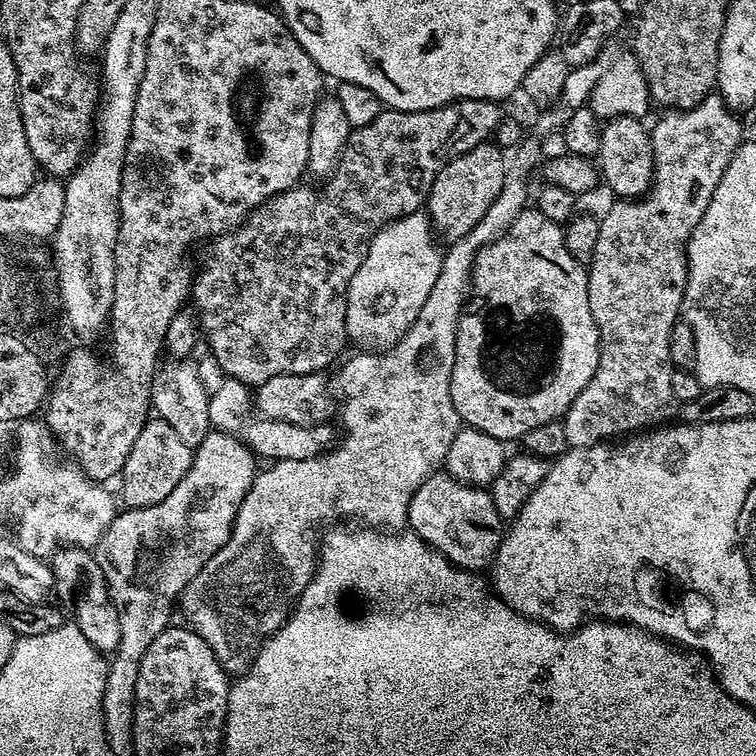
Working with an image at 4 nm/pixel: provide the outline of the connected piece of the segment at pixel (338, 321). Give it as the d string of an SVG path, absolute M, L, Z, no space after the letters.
M455 100L453 104L446 104L443 108L431 108L421 112L382 110L378 114L378 118L374 118L374 122L370 122L370 126L357 128L348 136L348 145L344 147L344 152L340 155L340 164L336 167L335 172L327 177L325 184L328 185L321 190L320 196L314 189L304 188L305 186L297 186L285 192L279 192L277 196L264 201L259 208L255 209L240 227L215 237L207 245L209 248L208 253L204 256L204 261L198 264L198 271L192 282L190 300L191 303L196 303L194 312L198 317L199 331L202 333L203 339L204 336L208 339L208 348L212 351L217 366L224 371L223 375L230 379L237 379L238 382L247 386L258 386L262 382L270 382L270 378L278 378L282 374L323 373L324 368L330 367L329 369L331 369L341 359L340 351L343 350L344 344L349 343L348 327L346 326L348 287L354 274L358 274L358 266L362 266L362 262L366 258L370 242L387 224L399 220L401 216L419 212L425 207L430 190L436 181L436 175L448 163L454 158L474 150L474 146L495 137L496 127L506 118L506 112L500 108L503 107L494 100Z

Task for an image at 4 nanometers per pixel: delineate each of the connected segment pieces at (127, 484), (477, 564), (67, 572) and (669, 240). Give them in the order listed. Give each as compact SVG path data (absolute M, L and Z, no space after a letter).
M149 418L142 426L142 434L138 434L134 441L134 447L118 477L125 505L128 508L149 508L162 502L162 498L166 498L166 494L170 494L170 490L182 482L186 470L190 470L193 451L190 446L186 446L186 442L182 442L182 438L178 438L170 422Z
M444 470L433 472L418 486L408 507L406 524L457 568L469 570L487 569L502 539L502 521L491 491L455 480Z
M61 547L52 553L50 565L53 572L55 599L59 607L70 617L71 623L86 637L86 642L105 654L115 653L122 629L118 627L118 610L108 597L106 578L95 555L86 548Z
M718 94L708 96L694 108L680 111L668 110L661 116L664 117L656 125L651 125L650 128L652 157L654 158L656 175L653 177L652 187L646 193L646 198L617 199L615 201L617 204L605 216L599 217L598 243L594 246L594 254L586 271L588 273L590 314L594 314L594 322L598 326L598 334L600 335L600 361L598 362L598 370L594 370L594 378L590 378L586 390L582 390L582 394L578 394L578 398L574 398L574 402L562 417L569 448L589 448L595 444L611 441L613 438L624 438L629 434L639 433L641 430L652 430L657 426L667 425L673 419L671 416L675 412L677 415L678 412L678 402L674 398L674 386L670 386L670 378L674 371L670 358L670 330L674 330L677 320L681 319L682 316L684 291L688 285L688 243L698 226L698 222L702 222L702 214L706 214L706 206L710 206L710 198L714 198L714 190L718 190L718 182L722 182L722 174L726 174L726 166L730 166L730 162L736 151L740 149L745 136L744 128L740 125L741 117L728 108L724 99Z

